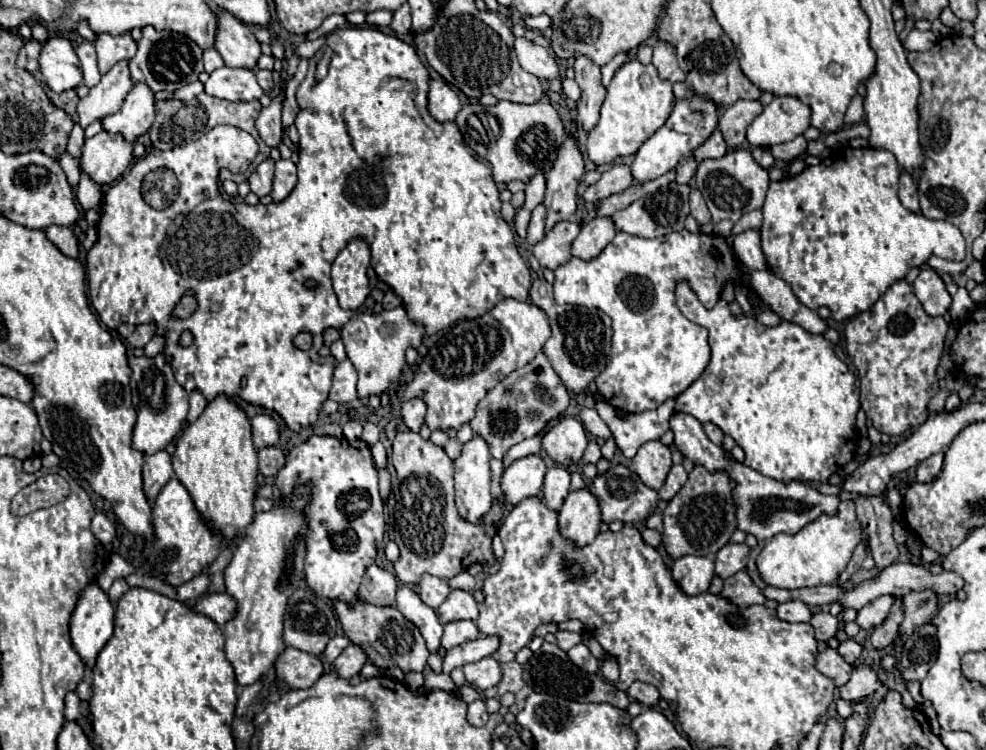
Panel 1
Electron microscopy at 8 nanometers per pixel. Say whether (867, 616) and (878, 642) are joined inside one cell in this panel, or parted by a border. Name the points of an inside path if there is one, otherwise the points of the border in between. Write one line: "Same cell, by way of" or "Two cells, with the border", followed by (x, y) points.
Two cells, with the border (871, 631), (873, 628), (879, 627), (884, 623), (897, 598)

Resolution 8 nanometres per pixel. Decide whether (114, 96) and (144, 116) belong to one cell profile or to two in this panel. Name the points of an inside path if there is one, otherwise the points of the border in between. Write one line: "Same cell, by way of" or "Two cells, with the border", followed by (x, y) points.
Two cells, with the border (102, 120), (106, 115), (113, 115), (120, 110), (128, 93), (135, 84)

